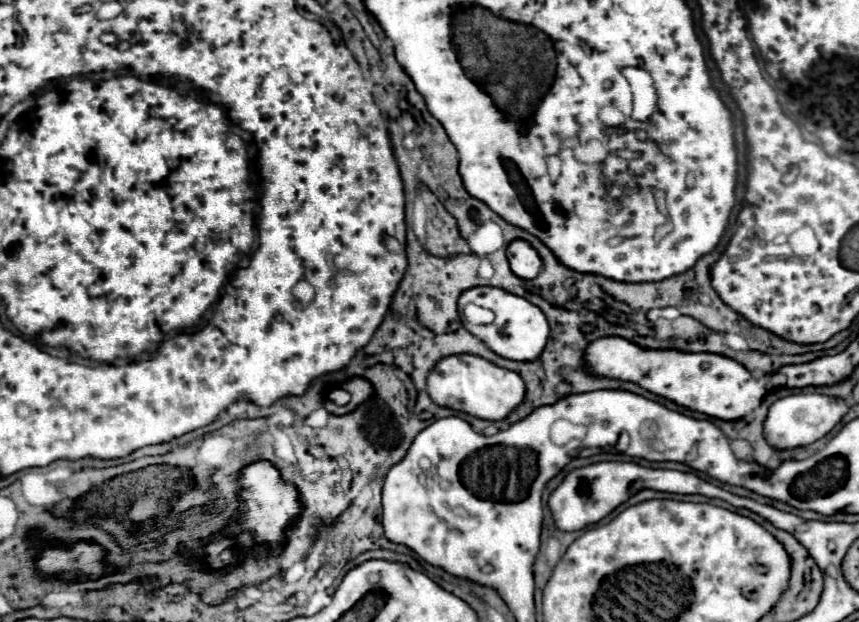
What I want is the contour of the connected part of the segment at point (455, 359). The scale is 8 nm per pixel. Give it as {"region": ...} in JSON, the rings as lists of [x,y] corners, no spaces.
{"region":[[[473,354],[447,356],[437,362],[435,370],[439,372],[439,376],[433,376],[433,372],[429,374],[427,392],[431,400],[439,406],[467,412],[483,420],[503,420],[525,400],[523,378],[517,372],[499,368],[481,356]]]}

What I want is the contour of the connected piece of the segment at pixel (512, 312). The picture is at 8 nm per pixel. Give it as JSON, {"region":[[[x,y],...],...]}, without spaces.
{"region":[[[479,286],[479,288],[471,288],[471,290],[463,292],[459,298],[459,310],[463,310],[463,306],[469,302],[489,308],[495,314],[495,320],[485,326],[463,322],[463,326],[473,336],[477,336],[481,342],[485,342],[487,348],[491,348],[495,354],[499,354],[507,360],[515,360],[515,362],[533,362],[541,356],[541,352],[547,346],[549,332],[551,332],[549,322],[547,322],[545,314],[541,312],[541,308],[537,308],[535,304],[531,304],[529,300],[525,300],[521,296],[515,296],[503,288],[493,288],[493,286]]]}

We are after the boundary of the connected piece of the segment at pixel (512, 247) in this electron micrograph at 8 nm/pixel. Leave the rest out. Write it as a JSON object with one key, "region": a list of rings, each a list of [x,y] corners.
{"region":[[[513,240],[507,246],[507,260],[511,272],[523,280],[531,280],[541,272],[541,258],[525,240]]]}

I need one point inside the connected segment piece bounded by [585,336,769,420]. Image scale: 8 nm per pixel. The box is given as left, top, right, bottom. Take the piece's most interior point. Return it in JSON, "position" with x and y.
{"position":[698,381]}

